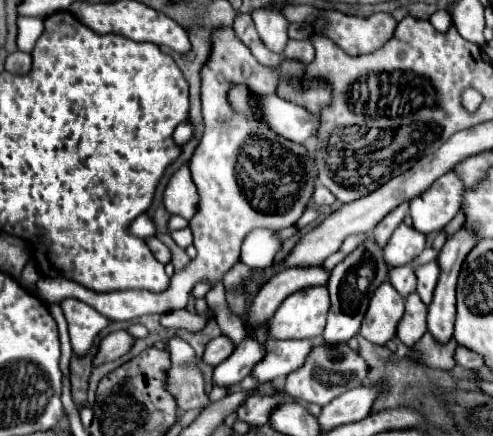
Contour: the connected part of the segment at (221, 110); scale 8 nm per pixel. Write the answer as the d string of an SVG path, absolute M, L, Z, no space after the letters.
M224 28L224 30L214 32L214 54L208 60L206 68L202 70L202 114L204 114L206 130L204 130L204 136L202 136L198 148L194 150L194 154L190 158L192 180L194 180L194 184L198 188L198 196L200 196L198 212L190 220L190 228L194 234L198 256L182 272L172 276L170 288L162 294L152 294L146 290L124 290L124 292L110 292L110 294L108 292L92 292L90 288L86 290L84 286L80 286L68 278L62 278L62 276L56 276L56 278L44 278L42 276L36 282L38 284L38 296L46 302L62 302L64 298L82 300L88 306L92 306L96 312L106 316L108 320L132 320L132 318L138 318L144 314L164 314L160 322L165 328L183 329L188 332L200 331L200 328L206 324L206 316L212 316L214 312L208 310L206 314L191 314L185 309L180 309L184 308L186 296L194 288L194 284L200 280L208 280L210 284L216 284L218 280L222 280L222 276L240 260L240 248L244 242L244 236L252 228L280 230L280 228L292 226L294 220L298 220L302 216L306 202L314 192L314 182L316 182L314 160L304 158L308 154L306 148L302 144L288 142L288 140L276 136L268 126L264 126L260 122L250 122L242 114L234 112L226 100L226 92L232 84L248 84L254 92L276 94L280 82L300 80L300 76L304 74L304 68L306 68L306 64L300 60L282 60L282 64L278 68L264 68L250 54L250 50L236 38L232 28Z

